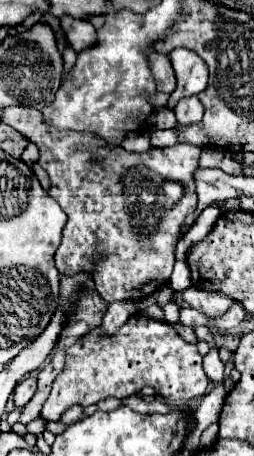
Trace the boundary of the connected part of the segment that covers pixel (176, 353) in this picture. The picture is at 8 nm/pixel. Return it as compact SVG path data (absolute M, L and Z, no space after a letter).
M140 314L132 316L116 334L104 336L98 328L82 336L74 346L68 348L66 352L66 366L64 370L56 376L52 384L52 392L48 400L42 406L40 416L44 420L60 420L60 414L66 412L72 404L82 404L90 406L96 404L98 400L104 400L108 396L114 398L126 398L132 394L138 394L144 386L152 386L156 395L160 396L169 405L182 406L194 398L202 398L204 390L208 388L208 378L202 370L202 364L198 362L198 350L196 344L184 342L176 330L166 324L166 322L156 322L150 318L144 318Z

